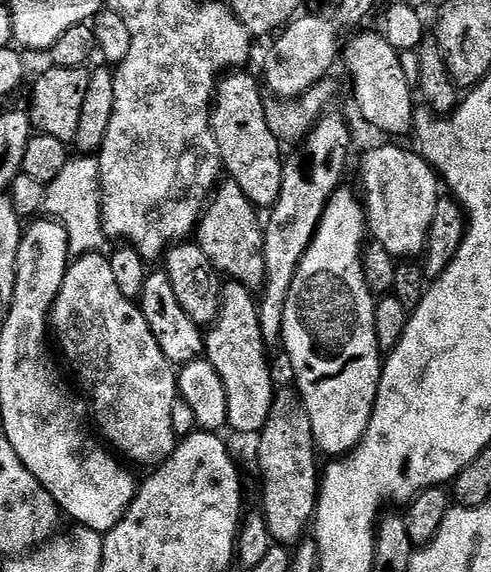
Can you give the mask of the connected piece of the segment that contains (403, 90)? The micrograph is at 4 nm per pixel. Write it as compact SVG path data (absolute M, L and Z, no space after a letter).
M358 31L354 37L345 42L344 65L354 81L354 91L363 117L374 127L386 133L404 133L411 123L414 115L414 97L412 95L412 81L404 71L400 53L389 45L388 39L381 33L362 33Z

